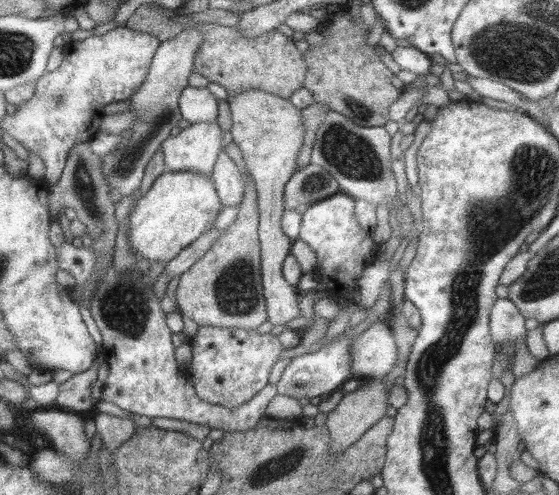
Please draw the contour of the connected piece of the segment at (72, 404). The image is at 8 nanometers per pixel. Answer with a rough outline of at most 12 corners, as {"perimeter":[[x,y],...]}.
{"perimeter":[[99,363],[59,385],[56,406],[91,412]]}

